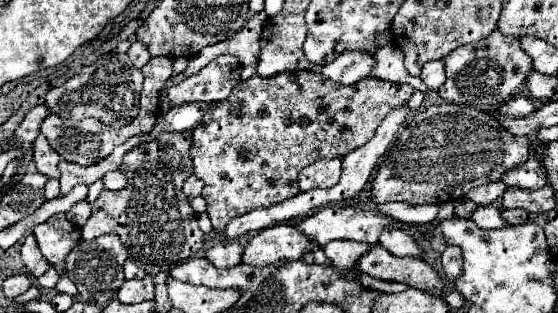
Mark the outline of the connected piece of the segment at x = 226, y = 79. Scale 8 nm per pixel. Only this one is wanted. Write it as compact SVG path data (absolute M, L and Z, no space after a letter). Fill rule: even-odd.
M225 54L209 62L197 74L165 86L171 106L181 106L185 102L221 102L229 96L231 88L239 84L241 64L235 56Z

